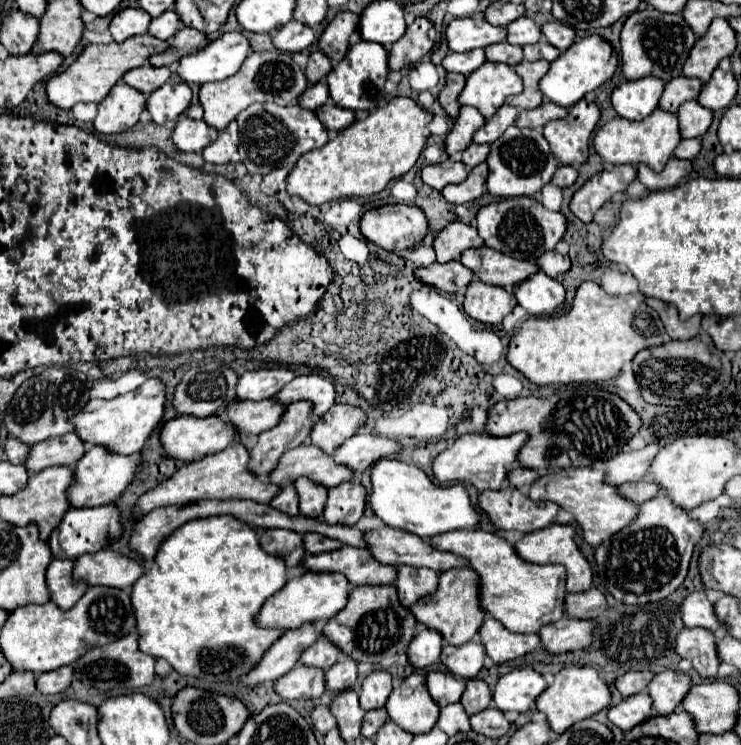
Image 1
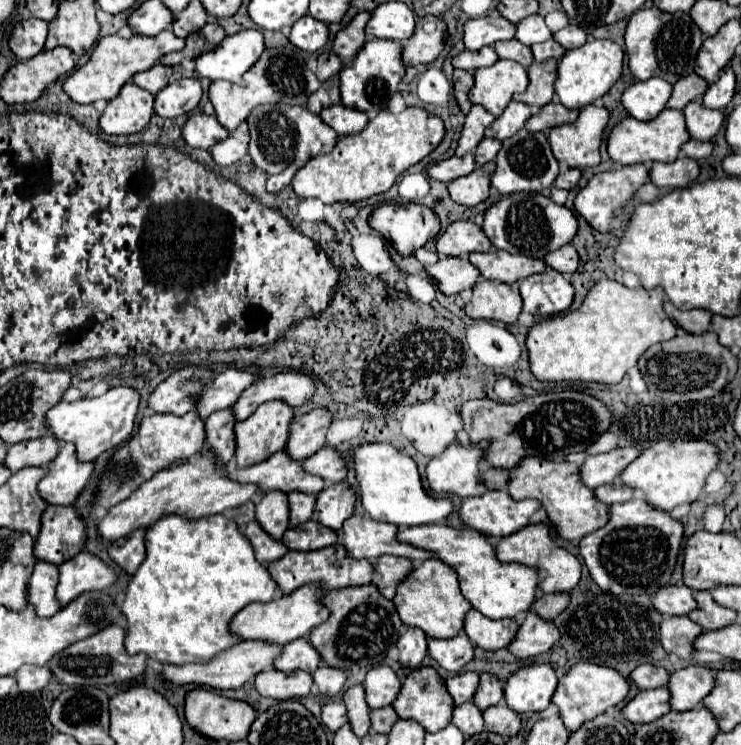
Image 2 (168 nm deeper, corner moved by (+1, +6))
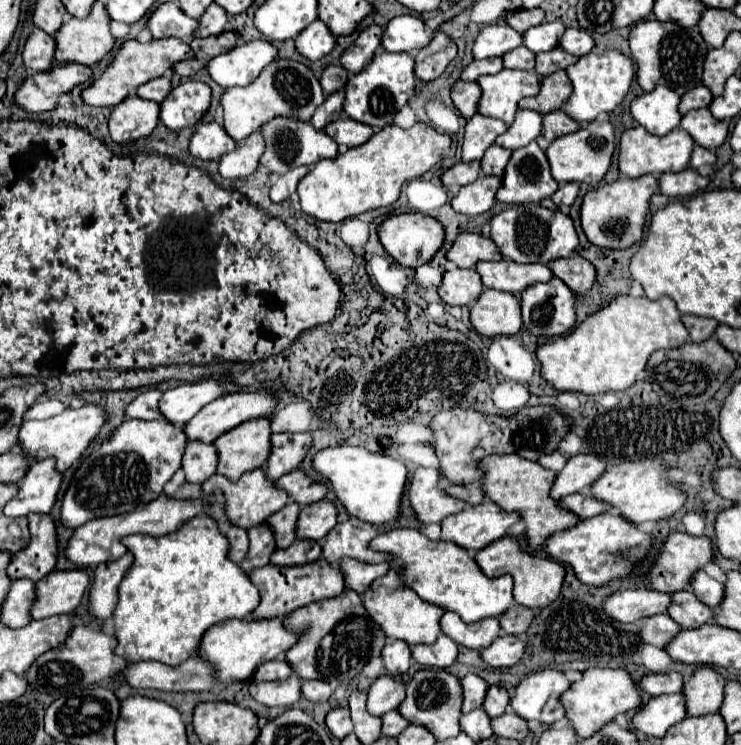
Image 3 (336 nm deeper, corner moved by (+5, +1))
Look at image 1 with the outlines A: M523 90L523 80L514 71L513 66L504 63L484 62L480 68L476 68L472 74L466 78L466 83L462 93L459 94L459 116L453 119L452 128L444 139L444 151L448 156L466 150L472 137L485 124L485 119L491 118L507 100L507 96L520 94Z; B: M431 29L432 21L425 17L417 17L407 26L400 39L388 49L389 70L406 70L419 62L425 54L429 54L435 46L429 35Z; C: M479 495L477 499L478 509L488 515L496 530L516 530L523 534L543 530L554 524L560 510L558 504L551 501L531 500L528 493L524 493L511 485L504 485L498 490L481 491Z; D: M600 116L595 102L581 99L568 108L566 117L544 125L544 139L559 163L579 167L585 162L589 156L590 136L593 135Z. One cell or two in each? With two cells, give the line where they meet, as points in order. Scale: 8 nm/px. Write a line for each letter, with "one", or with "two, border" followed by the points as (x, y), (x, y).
A: two, border (461, 105), (471, 105), (485, 118)
B: one
C: one
D: one

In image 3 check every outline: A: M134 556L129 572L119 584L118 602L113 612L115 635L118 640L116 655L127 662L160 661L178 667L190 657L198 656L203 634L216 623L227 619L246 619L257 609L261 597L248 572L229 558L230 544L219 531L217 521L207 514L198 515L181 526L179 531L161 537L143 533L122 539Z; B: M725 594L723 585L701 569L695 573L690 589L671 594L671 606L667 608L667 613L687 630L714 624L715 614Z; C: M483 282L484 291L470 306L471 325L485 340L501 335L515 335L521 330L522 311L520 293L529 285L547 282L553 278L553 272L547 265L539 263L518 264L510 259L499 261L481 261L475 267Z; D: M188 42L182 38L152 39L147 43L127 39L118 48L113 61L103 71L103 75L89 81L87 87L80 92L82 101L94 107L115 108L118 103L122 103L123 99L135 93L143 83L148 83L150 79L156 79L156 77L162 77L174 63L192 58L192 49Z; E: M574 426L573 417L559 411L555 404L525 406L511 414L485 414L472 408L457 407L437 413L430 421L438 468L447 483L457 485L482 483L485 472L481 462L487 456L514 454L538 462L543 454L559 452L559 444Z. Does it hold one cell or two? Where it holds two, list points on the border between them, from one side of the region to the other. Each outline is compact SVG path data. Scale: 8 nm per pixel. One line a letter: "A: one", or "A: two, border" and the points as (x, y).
A: one
B: two, border (690, 588), (703, 603), (716, 611)
C: two, border (484, 289), (500, 289), (518, 295)
D: one
E: one

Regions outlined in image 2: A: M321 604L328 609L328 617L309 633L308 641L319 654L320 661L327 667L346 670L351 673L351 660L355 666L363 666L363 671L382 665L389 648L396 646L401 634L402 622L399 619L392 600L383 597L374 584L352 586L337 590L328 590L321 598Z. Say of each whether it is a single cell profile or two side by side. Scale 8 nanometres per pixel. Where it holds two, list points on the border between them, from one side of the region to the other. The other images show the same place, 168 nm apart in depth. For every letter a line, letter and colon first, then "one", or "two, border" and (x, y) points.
A: one

